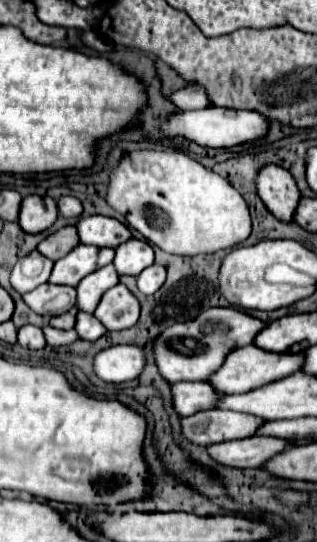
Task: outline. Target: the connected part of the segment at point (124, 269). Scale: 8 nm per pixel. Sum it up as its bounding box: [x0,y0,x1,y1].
[113,238,153,276]

